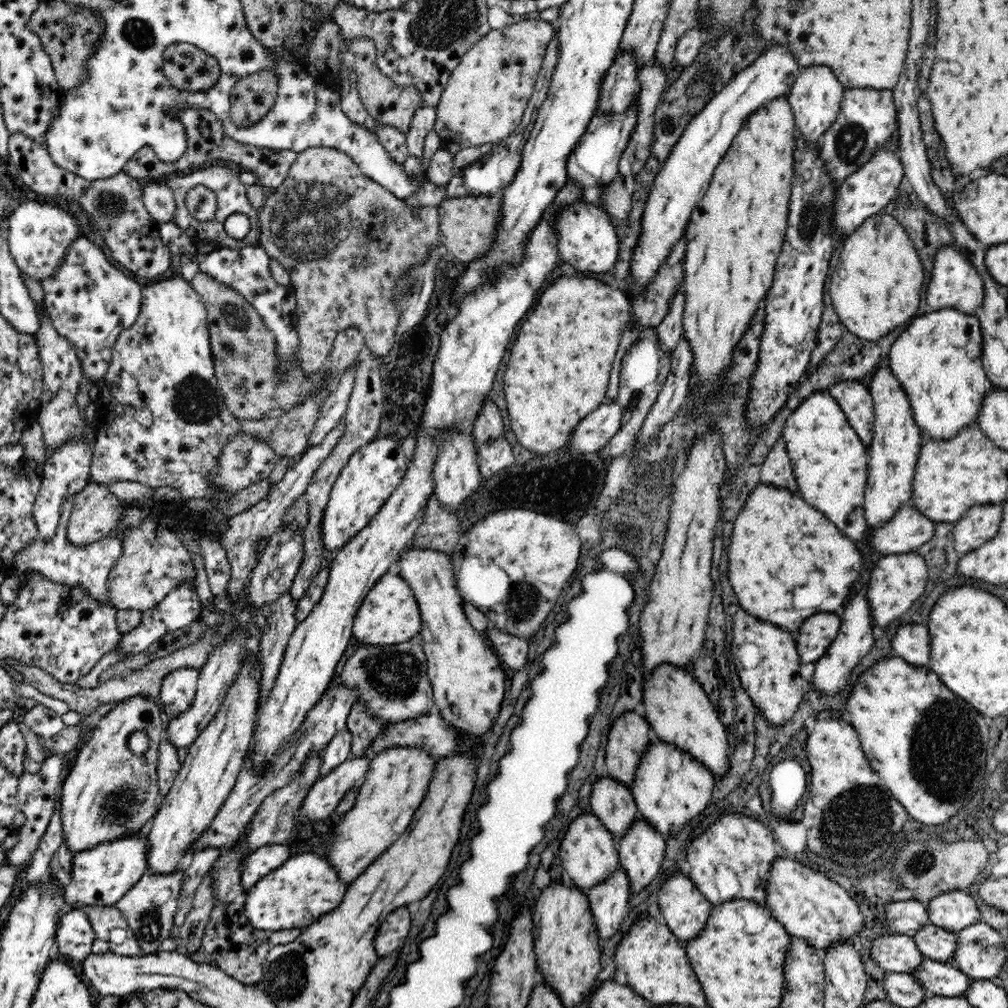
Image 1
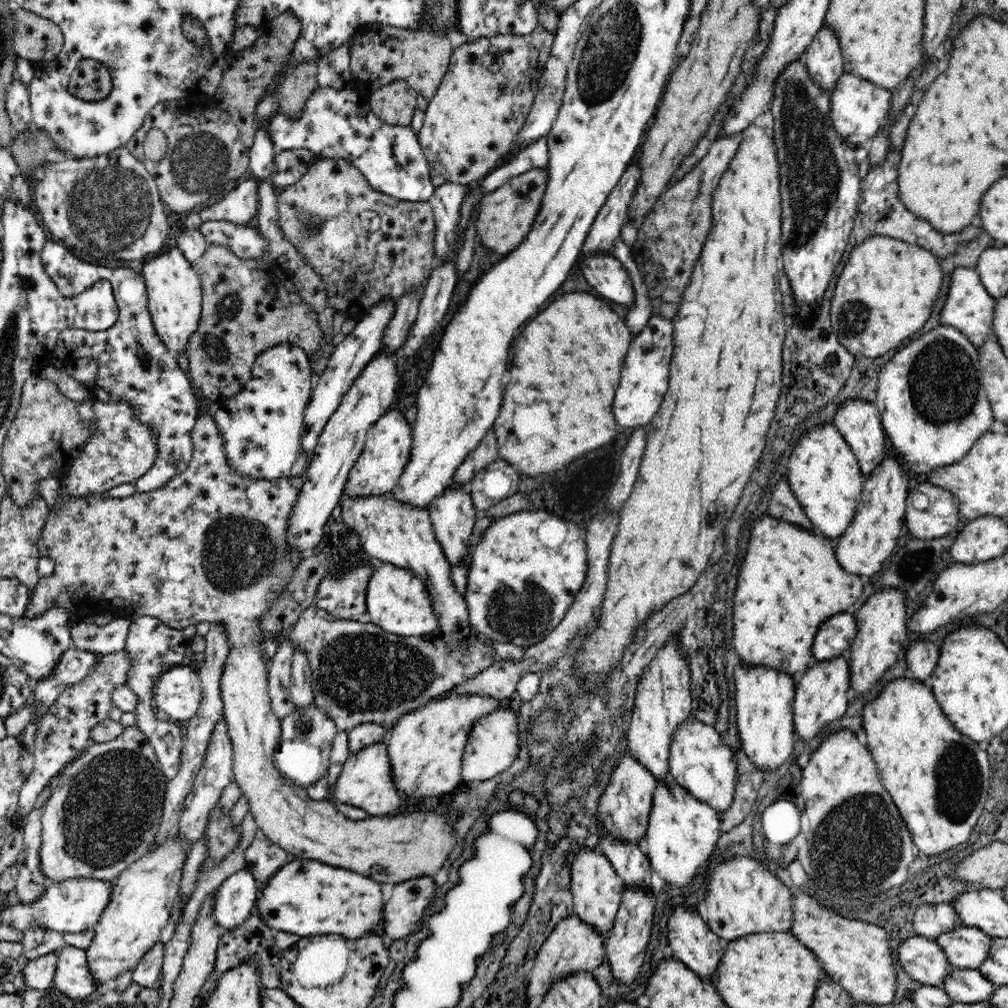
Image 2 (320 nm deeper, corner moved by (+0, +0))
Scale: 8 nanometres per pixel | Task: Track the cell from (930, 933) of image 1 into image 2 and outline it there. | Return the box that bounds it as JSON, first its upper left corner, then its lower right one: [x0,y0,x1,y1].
[935,924,992,970]

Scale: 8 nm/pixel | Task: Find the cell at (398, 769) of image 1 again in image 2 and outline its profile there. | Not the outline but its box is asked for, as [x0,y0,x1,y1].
[388,692,501,798]

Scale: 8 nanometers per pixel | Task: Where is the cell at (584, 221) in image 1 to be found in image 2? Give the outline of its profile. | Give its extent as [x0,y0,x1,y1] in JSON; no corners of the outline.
[581,254,635,308]

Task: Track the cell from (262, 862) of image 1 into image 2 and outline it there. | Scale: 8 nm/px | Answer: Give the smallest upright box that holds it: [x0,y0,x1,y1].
[213,869,260,930]

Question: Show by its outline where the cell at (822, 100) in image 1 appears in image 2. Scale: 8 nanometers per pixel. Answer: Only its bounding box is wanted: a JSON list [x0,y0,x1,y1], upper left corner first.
[802,26,845,91]

